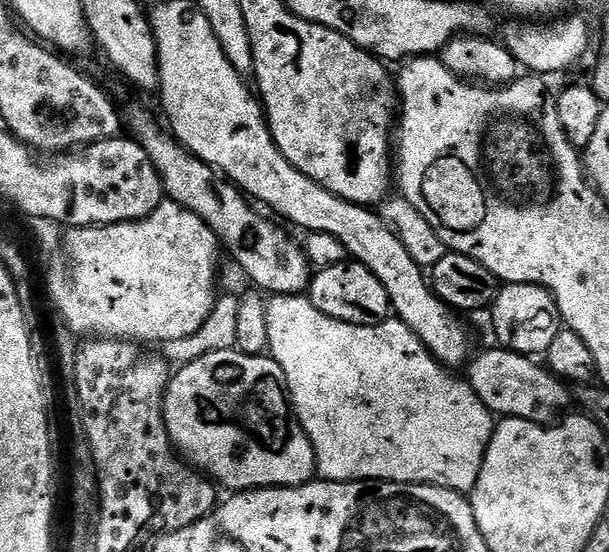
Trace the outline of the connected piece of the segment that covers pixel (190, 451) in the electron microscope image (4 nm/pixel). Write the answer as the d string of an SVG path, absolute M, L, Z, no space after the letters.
M235 347L206 353L194 361L190 361L189 364L175 369L174 375L169 379L168 387L162 397L162 407L164 409L164 421L168 427L169 440L179 449L183 459L189 465L195 466L201 473L207 474L221 489L223 489L222 487L228 488L227 490L293 488L299 484L308 483L309 480L317 475L314 446L310 442L308 435L302 430L300 423L296 421L284 383L284 371L282 370L282 366L278 366L278 362L272 359L271 355L251 356L237 350Z

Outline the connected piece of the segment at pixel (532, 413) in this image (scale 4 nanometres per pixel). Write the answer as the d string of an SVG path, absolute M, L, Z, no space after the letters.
M492 346L475 356L476 353L466 364L468 385L497 417L517 416L523 420L536 420L537 417L552 418L544 416L552 416L560 411L563 413L565 411L563 408L568 403L573 403L573 389L560 377L555 376L543 363L535 364L537 361L531 355Z

